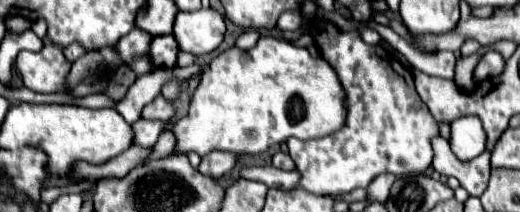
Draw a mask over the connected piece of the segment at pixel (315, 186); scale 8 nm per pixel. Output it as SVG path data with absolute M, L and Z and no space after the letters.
M315 19L313 39L321 57L333 65L345 93L345 123L339 131L317 139L289 139L289 155L301 173L299 187L315 193L349 193L367 187L377 175L425 173L433 161L431 139L439 135L439 125L427 105L419 99L413 73L397 55L383 45L367 45L357 31L341 31L329 21Z

